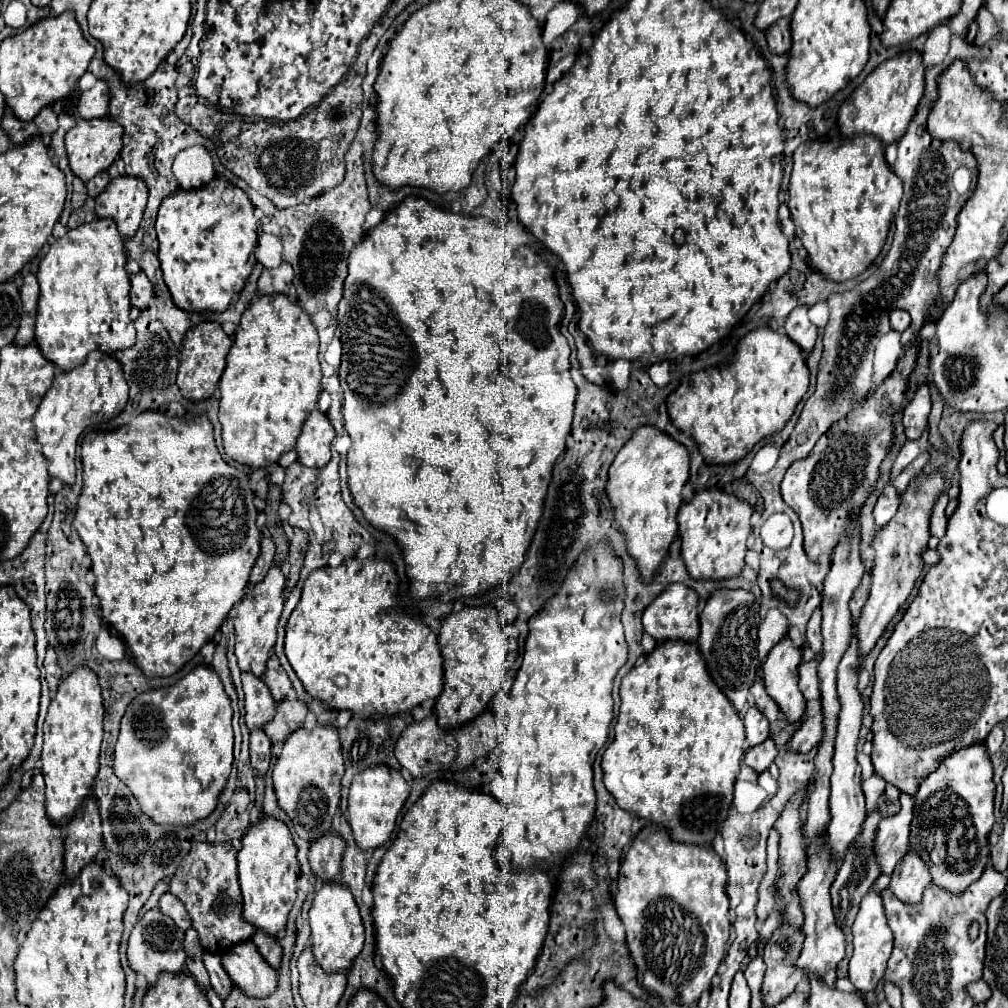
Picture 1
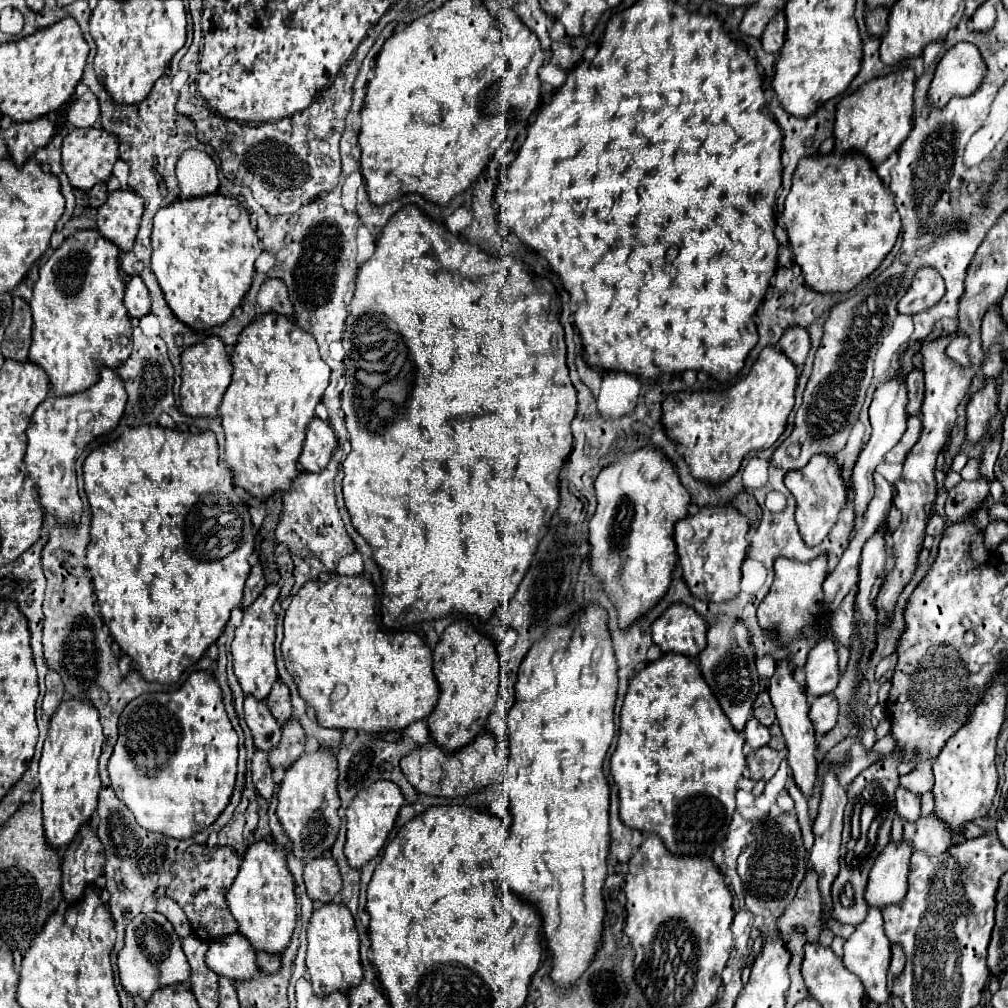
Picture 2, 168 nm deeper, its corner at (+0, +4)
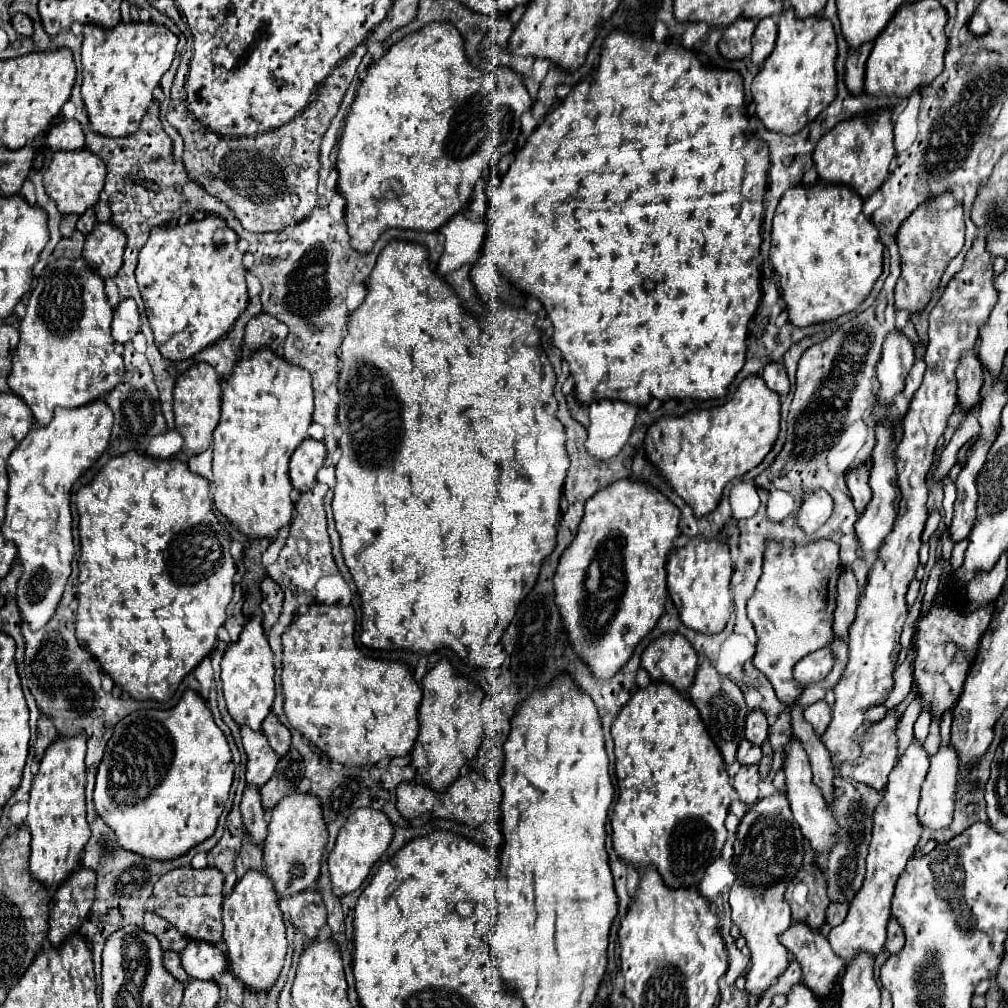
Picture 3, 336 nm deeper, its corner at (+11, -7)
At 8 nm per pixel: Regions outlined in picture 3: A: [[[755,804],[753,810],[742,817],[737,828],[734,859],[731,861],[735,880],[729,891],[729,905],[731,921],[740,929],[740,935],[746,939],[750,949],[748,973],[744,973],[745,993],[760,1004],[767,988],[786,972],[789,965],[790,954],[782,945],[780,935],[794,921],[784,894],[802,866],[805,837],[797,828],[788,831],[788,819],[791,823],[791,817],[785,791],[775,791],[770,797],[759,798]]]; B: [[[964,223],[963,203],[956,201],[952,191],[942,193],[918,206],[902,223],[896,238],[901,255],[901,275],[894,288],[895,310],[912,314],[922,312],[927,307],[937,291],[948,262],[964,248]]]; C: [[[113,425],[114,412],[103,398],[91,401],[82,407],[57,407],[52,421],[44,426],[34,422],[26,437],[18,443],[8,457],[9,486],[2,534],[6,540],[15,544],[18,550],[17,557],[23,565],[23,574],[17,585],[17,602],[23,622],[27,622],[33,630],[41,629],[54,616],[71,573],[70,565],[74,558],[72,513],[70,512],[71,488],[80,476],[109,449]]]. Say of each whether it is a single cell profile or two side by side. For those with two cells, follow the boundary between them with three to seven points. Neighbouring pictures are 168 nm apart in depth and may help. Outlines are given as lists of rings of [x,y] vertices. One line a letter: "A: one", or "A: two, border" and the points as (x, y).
A: one
B: one
C: one

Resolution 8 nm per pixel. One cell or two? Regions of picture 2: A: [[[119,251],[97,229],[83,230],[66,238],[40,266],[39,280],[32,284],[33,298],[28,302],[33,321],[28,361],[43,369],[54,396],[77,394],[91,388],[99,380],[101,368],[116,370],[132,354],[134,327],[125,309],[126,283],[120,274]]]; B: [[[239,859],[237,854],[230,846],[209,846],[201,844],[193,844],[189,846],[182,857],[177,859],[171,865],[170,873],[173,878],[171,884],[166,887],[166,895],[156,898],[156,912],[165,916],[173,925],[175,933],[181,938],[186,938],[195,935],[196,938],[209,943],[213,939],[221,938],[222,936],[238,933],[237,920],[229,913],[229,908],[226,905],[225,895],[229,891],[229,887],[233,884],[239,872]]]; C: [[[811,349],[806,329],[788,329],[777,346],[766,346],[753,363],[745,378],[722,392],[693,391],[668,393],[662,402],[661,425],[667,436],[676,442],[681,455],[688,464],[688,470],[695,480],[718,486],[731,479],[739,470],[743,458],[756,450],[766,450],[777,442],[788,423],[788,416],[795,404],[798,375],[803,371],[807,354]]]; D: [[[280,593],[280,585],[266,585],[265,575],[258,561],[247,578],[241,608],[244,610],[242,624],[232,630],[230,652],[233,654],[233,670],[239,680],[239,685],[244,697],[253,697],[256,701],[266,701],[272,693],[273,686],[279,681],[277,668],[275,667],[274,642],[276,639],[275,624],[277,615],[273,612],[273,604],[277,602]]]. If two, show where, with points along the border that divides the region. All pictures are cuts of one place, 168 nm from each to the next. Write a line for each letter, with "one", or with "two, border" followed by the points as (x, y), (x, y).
A: one
B: two, border (165, 895), (168, 895), (181, 908), (190, 925), (192, 934)
C: two, border (777, 346), (789, 360), (799, 373)
D: two, border (266, 585), (256, 598), (245, 610)

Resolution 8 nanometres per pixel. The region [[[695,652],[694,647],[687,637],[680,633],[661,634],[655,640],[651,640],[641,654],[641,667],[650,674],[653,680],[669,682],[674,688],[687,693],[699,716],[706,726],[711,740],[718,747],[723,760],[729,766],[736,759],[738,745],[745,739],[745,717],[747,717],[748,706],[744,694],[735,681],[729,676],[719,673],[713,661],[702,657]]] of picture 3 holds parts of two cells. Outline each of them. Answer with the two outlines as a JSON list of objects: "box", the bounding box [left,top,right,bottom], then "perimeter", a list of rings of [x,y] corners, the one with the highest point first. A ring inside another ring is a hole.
[{"box":[641,632,700,693],"perimeter":[[[669,632],[646,646],[641,654],[641,667],[651,679],[669,682],[676,690],[687,693],[700,659],[687,637]]]},{"box":[687,657,748,766],"perimeter":[[[702,657],[701,661],[687,694],[695,708],[698,709],[699,716],[706,726],[712,742],[716,744],[723,760],[729,766],[736,759],[740,741],[745,739],[745,717],[747,717],[748,706],[743,692],[735,681],[729,679],[729,676],[719,673],[714,662],[708,658]]]}]

